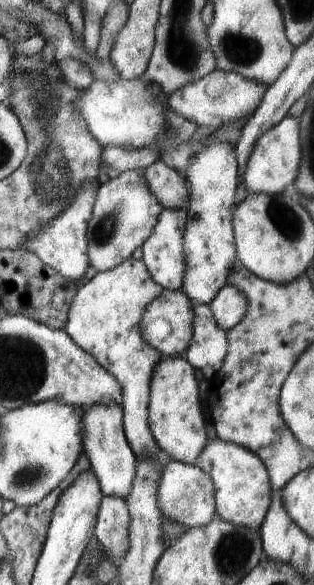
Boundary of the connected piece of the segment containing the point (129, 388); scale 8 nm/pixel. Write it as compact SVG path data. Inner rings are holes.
M130 257L110 270L97 273L91 280L86 280L84 286L77 287L63 328L84 352L91 354L101 368L108 370L120 382L123 425L128 444L136 458L160 464L160 478L171 458L158 448L150 432L148 402L152 370L156 370L164 357L154 346L144 342L140 320L144 318L148 304L152 304L162 290L164 288L148 274L143 259Z

